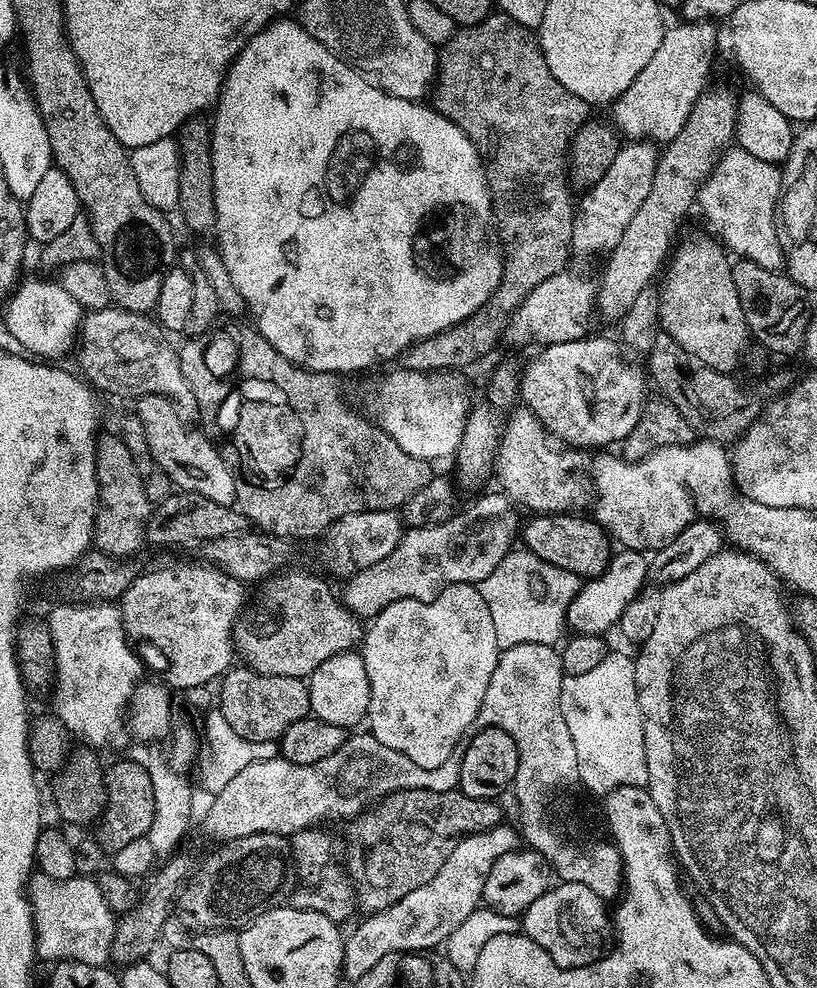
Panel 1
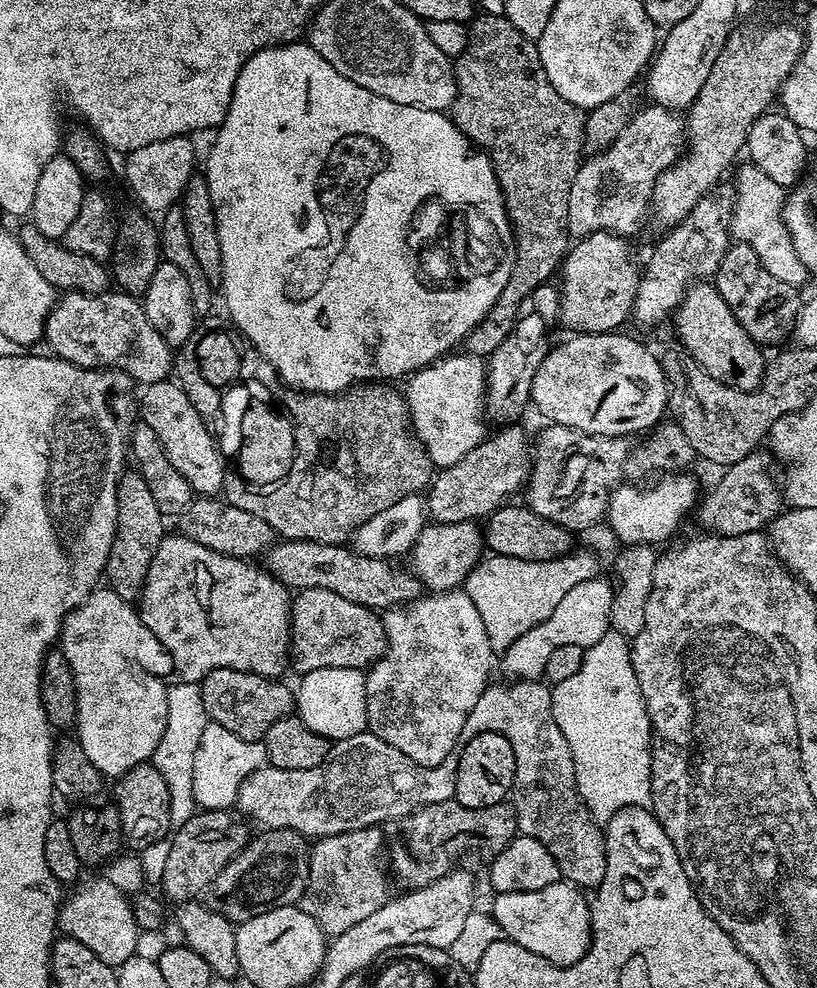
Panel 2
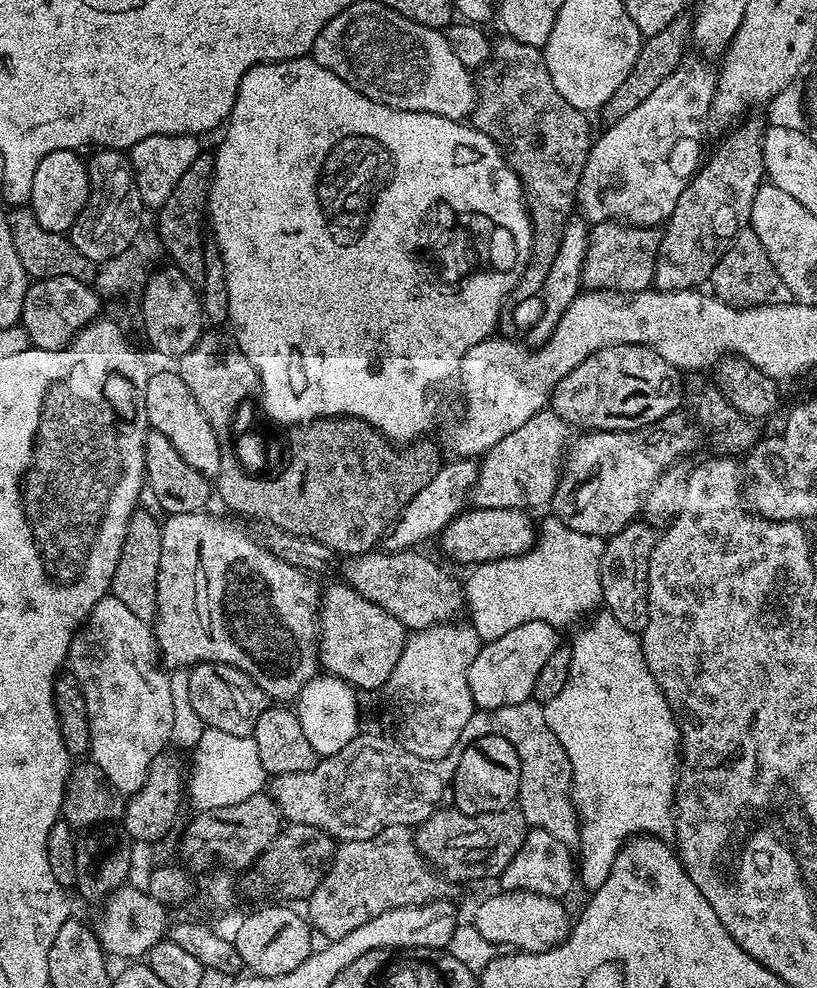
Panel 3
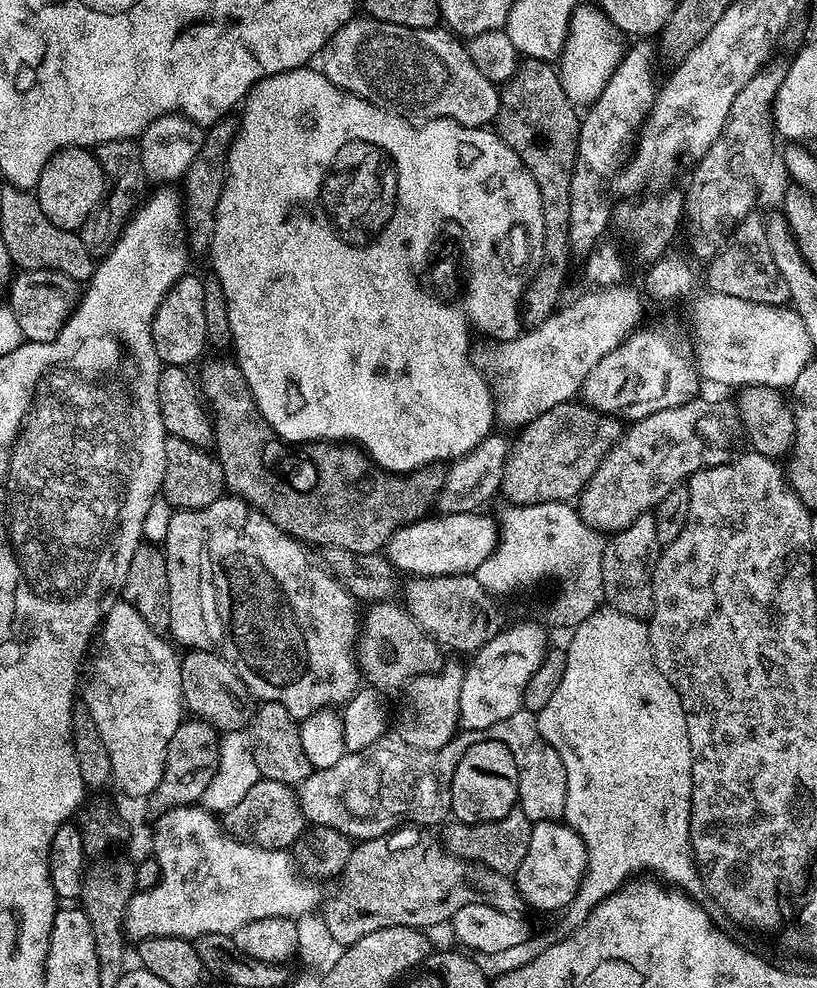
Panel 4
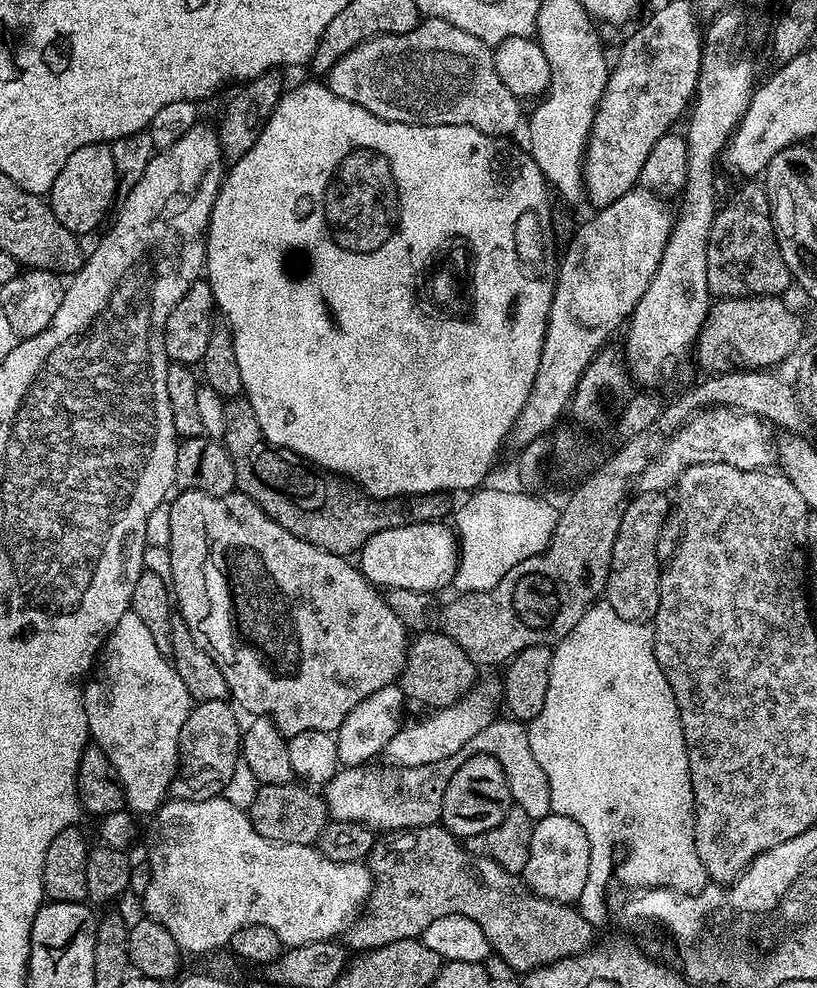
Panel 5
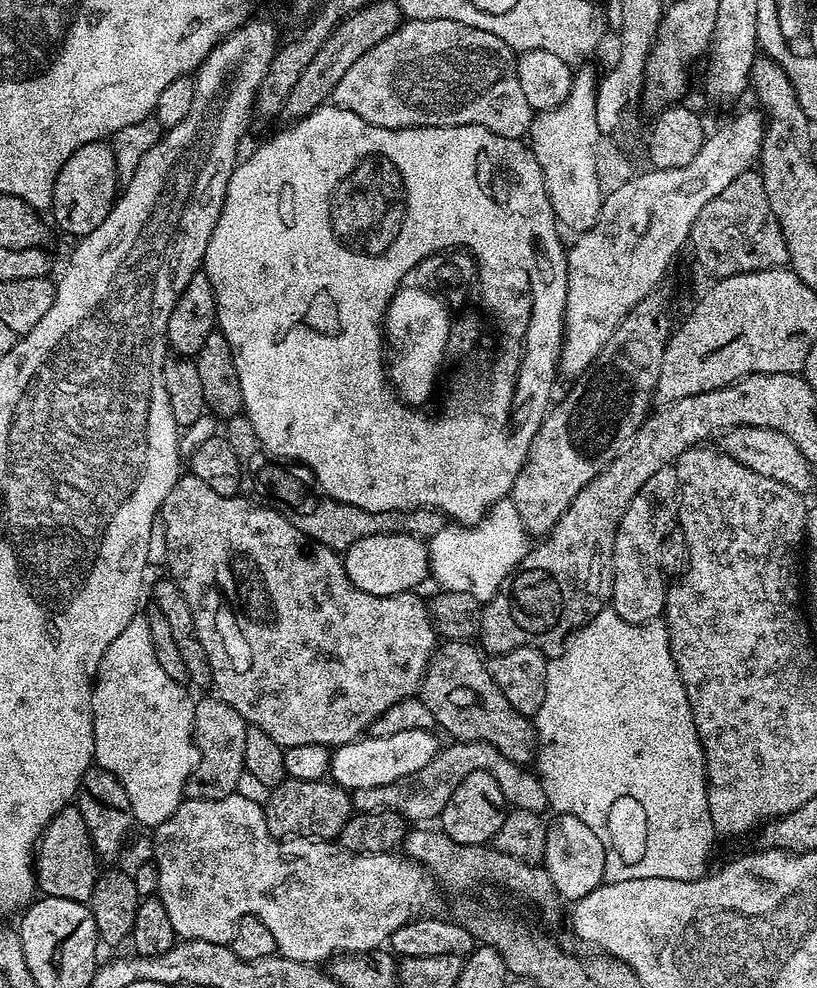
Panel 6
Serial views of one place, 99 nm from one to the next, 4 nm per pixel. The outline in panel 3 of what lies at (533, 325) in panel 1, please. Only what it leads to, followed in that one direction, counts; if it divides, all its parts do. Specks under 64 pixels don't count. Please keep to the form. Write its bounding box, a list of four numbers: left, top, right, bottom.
[582,220,662,294]

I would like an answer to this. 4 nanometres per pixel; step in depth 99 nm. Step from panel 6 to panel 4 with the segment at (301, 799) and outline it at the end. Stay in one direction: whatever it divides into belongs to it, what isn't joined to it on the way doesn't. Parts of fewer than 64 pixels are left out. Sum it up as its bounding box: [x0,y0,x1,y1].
[222,778,306,850]

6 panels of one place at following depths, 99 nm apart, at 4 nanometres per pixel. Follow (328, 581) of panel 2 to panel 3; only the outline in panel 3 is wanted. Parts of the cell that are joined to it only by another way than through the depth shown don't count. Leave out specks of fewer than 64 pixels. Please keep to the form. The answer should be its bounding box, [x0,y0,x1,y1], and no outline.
[343,550,466,630]

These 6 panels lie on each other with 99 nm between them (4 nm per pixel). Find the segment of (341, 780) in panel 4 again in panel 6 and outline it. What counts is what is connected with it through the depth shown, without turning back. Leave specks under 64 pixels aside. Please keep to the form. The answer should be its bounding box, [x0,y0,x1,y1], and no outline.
[351,740,548,822]

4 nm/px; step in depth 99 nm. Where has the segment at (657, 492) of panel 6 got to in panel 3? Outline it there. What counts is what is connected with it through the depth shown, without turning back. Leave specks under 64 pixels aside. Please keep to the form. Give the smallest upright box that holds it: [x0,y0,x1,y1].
[600,522,658,634]

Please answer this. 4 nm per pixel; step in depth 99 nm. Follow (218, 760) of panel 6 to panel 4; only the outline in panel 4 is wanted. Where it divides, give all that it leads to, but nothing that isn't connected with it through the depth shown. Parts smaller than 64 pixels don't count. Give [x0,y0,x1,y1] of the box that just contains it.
[150,719,220,813]

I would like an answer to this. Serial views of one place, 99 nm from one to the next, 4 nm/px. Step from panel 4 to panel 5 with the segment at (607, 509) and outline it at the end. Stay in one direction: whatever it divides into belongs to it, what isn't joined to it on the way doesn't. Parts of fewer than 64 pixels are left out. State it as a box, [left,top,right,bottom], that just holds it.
[638,405,774,493]

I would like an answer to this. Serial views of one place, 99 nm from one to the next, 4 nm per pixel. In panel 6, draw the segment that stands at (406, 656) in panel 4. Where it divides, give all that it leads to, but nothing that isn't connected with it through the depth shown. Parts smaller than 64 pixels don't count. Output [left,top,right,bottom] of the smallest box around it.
[418,640,536,766]

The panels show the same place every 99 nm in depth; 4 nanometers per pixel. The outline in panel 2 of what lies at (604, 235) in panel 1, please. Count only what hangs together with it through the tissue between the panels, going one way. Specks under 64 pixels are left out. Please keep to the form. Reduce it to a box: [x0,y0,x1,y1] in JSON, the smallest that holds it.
[569,107,686,237]

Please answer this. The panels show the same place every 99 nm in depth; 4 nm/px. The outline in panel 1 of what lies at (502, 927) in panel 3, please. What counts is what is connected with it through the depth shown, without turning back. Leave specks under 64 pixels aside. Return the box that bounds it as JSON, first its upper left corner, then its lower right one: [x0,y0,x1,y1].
[523,882,610,968]

